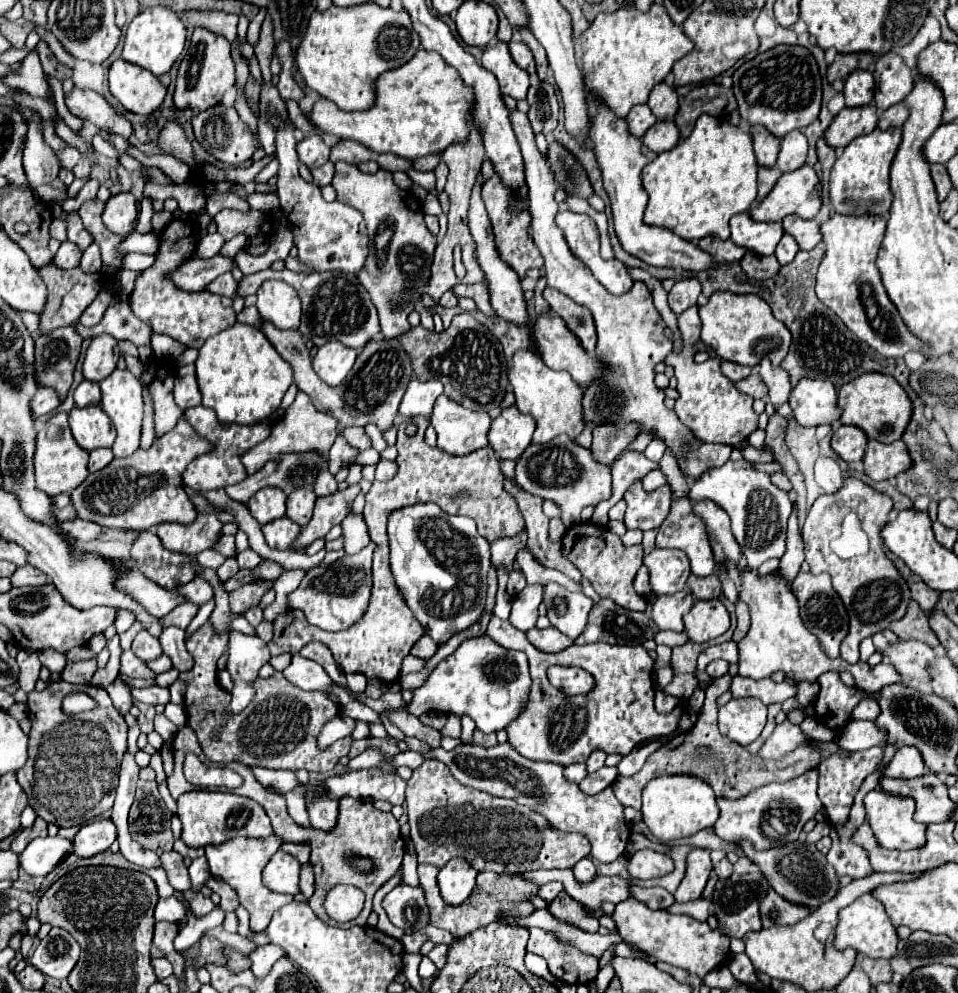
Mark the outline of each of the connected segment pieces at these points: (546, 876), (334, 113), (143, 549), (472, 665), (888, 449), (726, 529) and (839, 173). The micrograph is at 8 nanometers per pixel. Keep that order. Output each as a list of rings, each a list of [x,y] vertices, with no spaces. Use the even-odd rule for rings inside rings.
[[[572,869],[534,870],[525,872],[521,876],[538,886],[559,881],[564,885],[566,893],[570,893],[570,897],[593,909],[601,908],[605,901],[618,903],[620,899],[624,901],[630,897],[628,893],[630,881],[622,877],[596,875],[592,881],[582,883],[574,877]]]
[[[420,49],[408,63],[404,63],[398,69],[384,71],[376,79],[376,99],[370,109],[348,113],[334,107],[332,101],[320,97],[314,103],[312,111],[306,113],[306,117],[320,133],[330,133],[330,135],[336,135],[338,139],[358,141],[376,153],[394,153],[404,159],[418,159],[428,153],[440,153],[448,145],[466,139],[468,135],[466,115],[470,113],[470,101],[472,101],[472,91],[462,83],[462,79],[458,77],[458,71],[446,65],[442,57],[438,57],[438,53],[426,53],[424,49]]]
[[[150,531],[138,533],[130,557],[134,557],[136,567],[148,579],[156,581],[164,589],[174,589],[176,585],[184,585],[196,577],[190,557],[164,549],[164,545],[158,541],[158,535]]]
[[[488,635],[466,639],[452,655],[442,659],[422,687],[412,689],[408,711],[416,717],[428,711],[468,715],[484,733],[506,729],[524,711],[530,695],[528,659],[522,651],[504,649]]]
[[[868,441],[864,455],[864,469],[872,481],[884,481],[896,477],[910,467],[910,455],[904,441],[894,441],[890,445]]]
[[[702,499],[692,501],[692,511],[698,515],[708,531],[708,539],[716,557],[716,563],[738,563],[740,561],[740,545],[736,543],[732,531],[730,531],[730,517],[726,511],[722,511],[714,501]]]
[[[890,127],[886,131],[874,129],[868,135],[856,137],[844,149],[844,153],[836,159],[830,175],[830,203],[836,213],[848,213],[848,215],[870,213],[888,217],[888,209],[892,203],[888,171],[900,145],[900,139],[902,139],[900,127]]]

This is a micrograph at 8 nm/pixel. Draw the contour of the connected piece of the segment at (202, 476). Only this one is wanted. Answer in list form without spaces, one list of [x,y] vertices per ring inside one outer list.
[[[198,405],[198,407],[190,407],[184,411],[184,419],[192,425],[192,429],[202,437],[206,439],[212,449],[200,457],[196,457],[194,461],[190,461],[190,465],[186,467],[182,479],[184,479],[184,485],[194,489],[194,491],[200,491],[200,493],[206,493],[206,491],[212,491],[212,489],[222,489],[222,487],[228,487],[228,485],[236,485],[240,481],[244,481],[248,477],[246,473],[246,467],[242,465],[242,455],[262,443],[266,437],[270,437],[270,431],[272,427],[268,423],[258,423],[258,425],[250,425],[250,427],[244,427],[244,425],[224,425],[220,423],[216,417],[214,417],[214,411]]]

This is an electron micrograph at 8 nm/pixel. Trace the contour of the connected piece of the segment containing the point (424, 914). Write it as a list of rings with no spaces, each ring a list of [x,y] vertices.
[[[408,883],[396,885],[382,901],[384,911],[388,913],[390,921],[400,929],[422,931],[430,925],[430,909],[426,905],[424,889],[410,887]]]

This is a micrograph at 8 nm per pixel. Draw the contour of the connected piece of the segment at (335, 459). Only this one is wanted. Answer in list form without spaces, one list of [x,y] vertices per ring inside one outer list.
[[[336,437],[332,449],[328,451],[328,469],[332,475],[336,475],[346,463],[350,463],[356,455],[360,453],[360,449],[352,447],[344,437]]]

